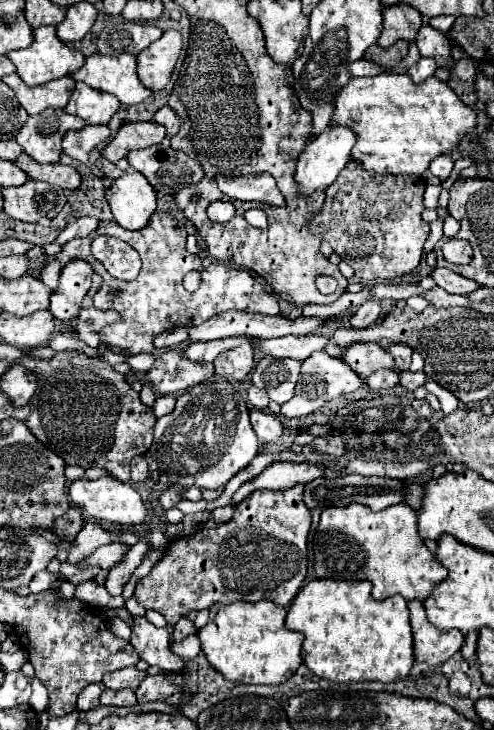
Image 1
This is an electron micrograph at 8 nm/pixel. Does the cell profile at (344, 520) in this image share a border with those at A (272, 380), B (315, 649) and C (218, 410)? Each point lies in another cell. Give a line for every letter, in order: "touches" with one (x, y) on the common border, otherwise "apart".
A: apart
B: touches (370, 587)
C: apart

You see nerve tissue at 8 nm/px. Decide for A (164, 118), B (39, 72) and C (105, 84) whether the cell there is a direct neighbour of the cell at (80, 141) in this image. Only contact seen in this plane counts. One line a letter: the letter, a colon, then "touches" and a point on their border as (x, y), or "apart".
A: apart
B: apart
C: apart

